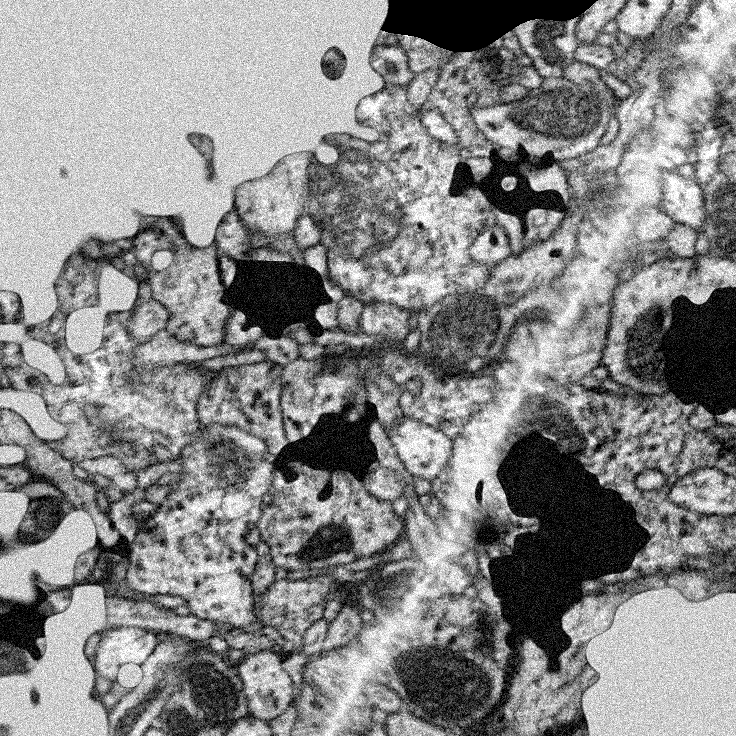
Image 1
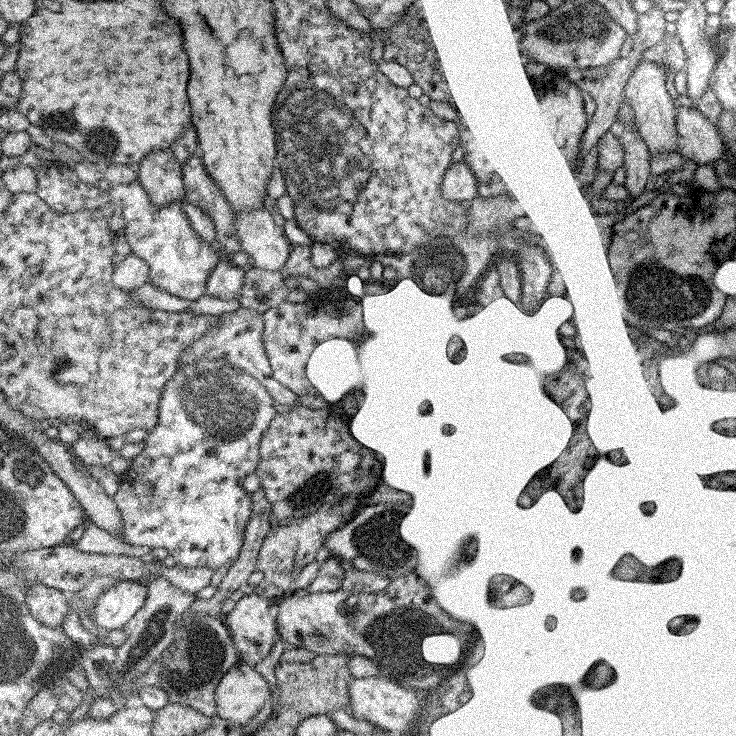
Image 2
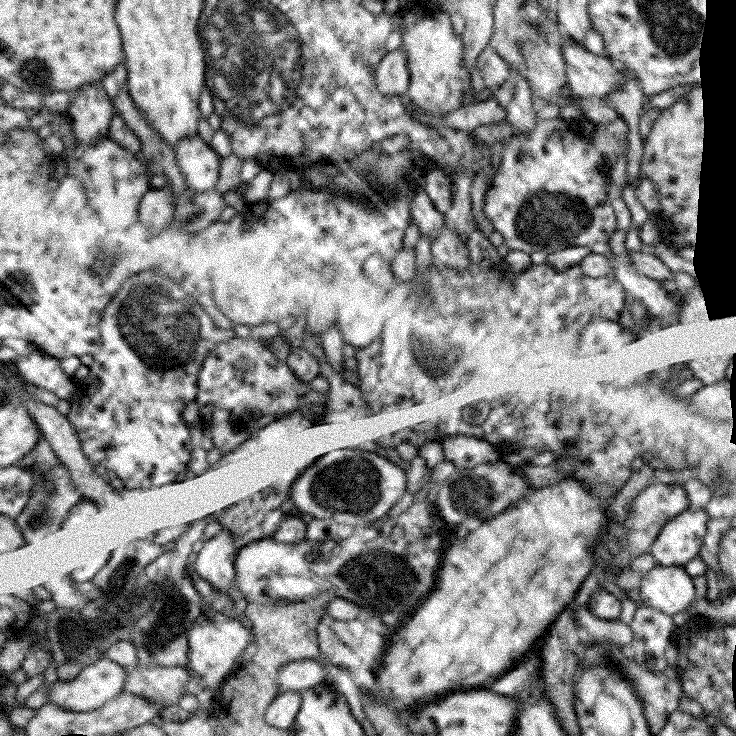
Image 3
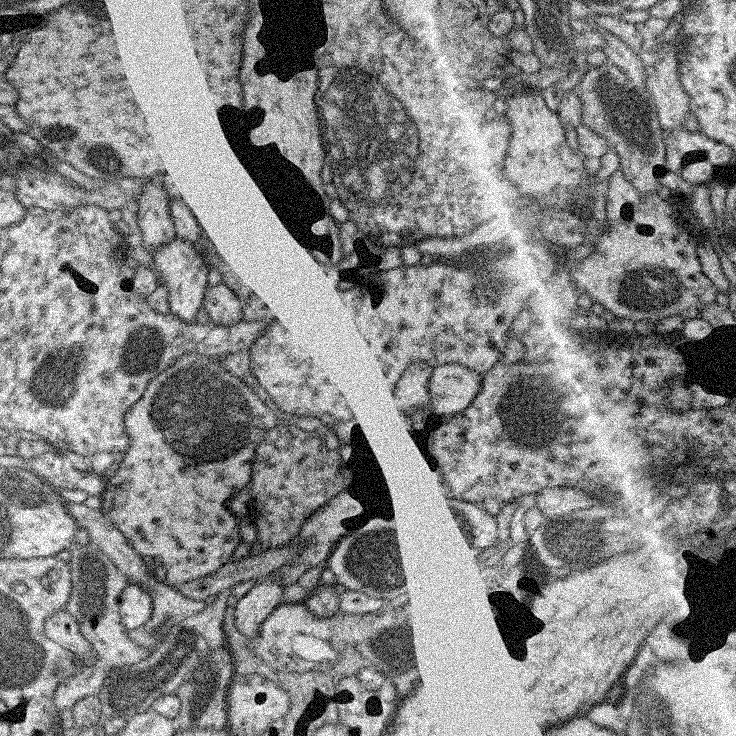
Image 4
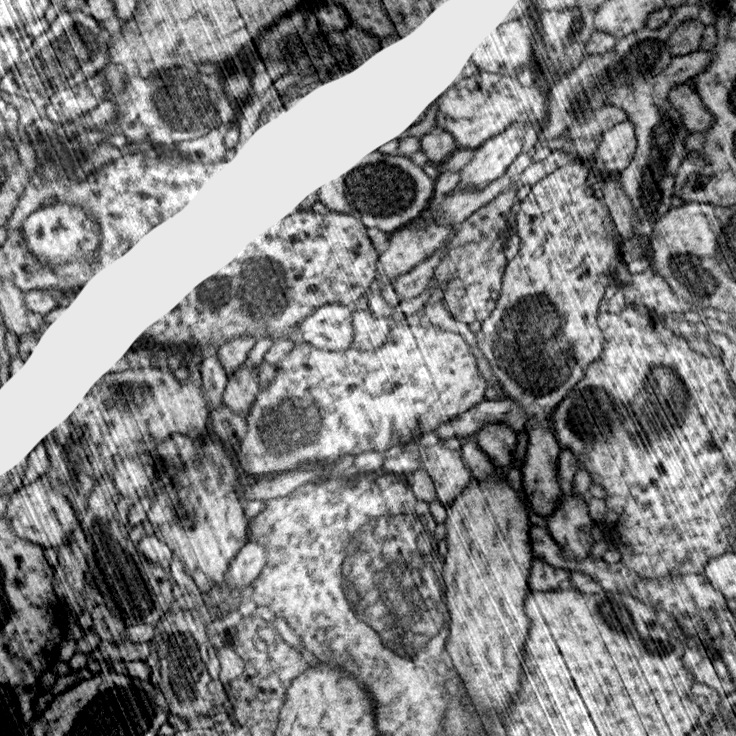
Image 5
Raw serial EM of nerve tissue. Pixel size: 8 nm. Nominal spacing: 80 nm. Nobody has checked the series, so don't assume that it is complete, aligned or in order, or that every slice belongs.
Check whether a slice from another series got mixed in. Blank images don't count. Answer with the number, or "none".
none

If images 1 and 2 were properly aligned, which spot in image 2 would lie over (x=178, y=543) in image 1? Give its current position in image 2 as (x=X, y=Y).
(x=168, y=494)

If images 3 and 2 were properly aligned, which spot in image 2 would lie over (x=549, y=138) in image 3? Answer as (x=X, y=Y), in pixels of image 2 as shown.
(x=660, y=216)

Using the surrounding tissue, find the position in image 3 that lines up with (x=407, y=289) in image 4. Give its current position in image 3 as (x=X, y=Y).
(x=290, y=217)

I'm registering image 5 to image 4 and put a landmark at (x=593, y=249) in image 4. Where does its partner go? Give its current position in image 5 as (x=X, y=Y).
(x=170, y=442)

